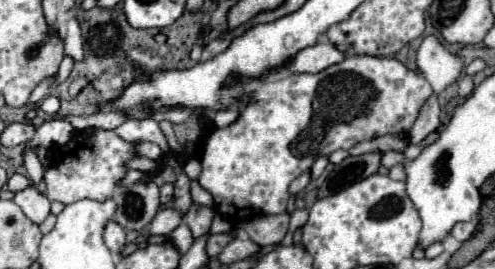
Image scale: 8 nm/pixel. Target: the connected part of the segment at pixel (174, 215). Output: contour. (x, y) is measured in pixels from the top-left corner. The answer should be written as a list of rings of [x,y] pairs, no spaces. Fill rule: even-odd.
[[[161,208],[157,212],[157,216],[153,218],[153,222],[149,224],[149,232],[165,236],[165,234],[173,232],[181,222],[183,222],[183,214],[179,210],[175,210],[175,208]]]

